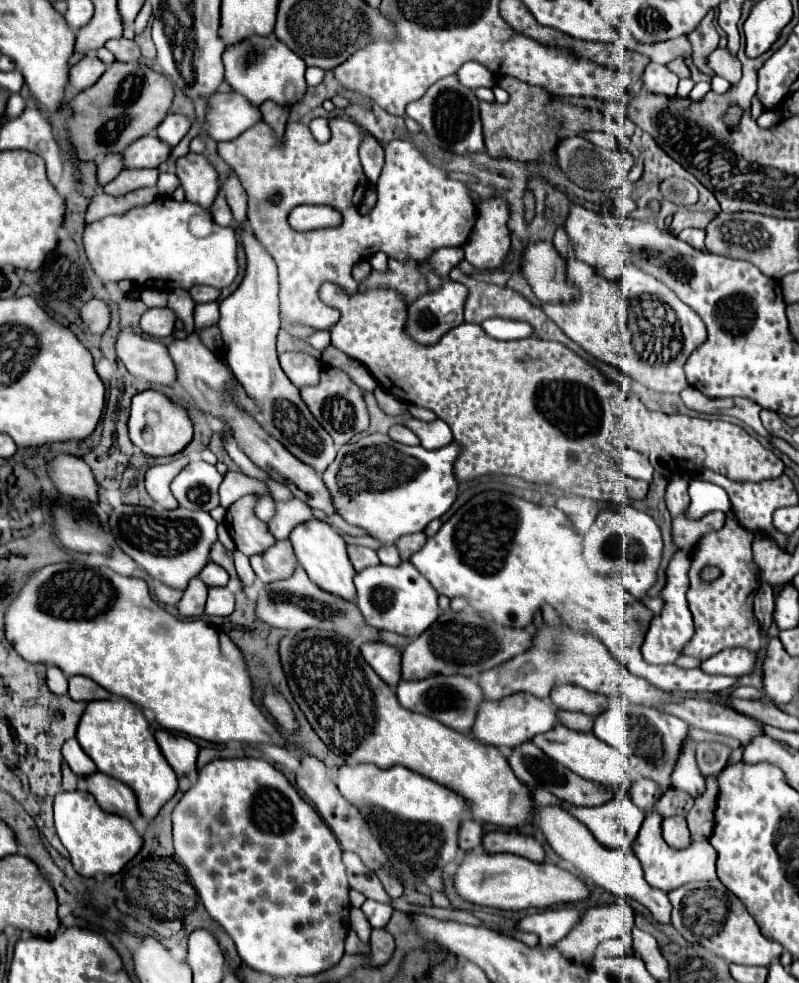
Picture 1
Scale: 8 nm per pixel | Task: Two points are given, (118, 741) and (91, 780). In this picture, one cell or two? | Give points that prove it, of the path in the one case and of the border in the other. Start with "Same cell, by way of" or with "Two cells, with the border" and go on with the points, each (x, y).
Two cells, with the border (98, 770), (101, 773), (105, 773), (105, 775), (110, 775), (122, 781), (133, 790), (137, 798), (141, 819)

